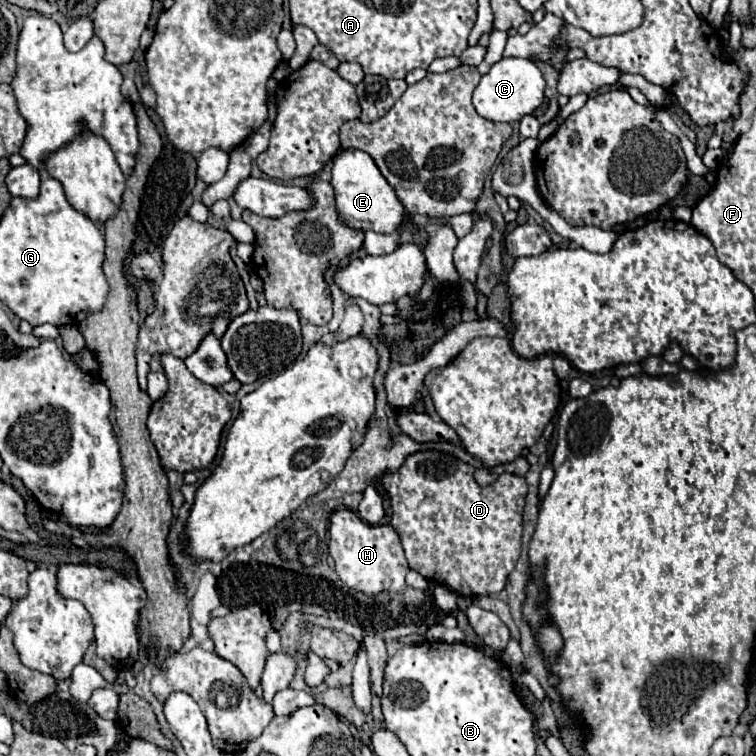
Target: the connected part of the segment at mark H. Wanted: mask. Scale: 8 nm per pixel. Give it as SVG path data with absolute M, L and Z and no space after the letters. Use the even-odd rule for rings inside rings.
M337 509L329 521L329 555L335 559L335 573L353 591L377 595L381 591L403 593L409 571L401 539L391 523L369 525L351 509Z

